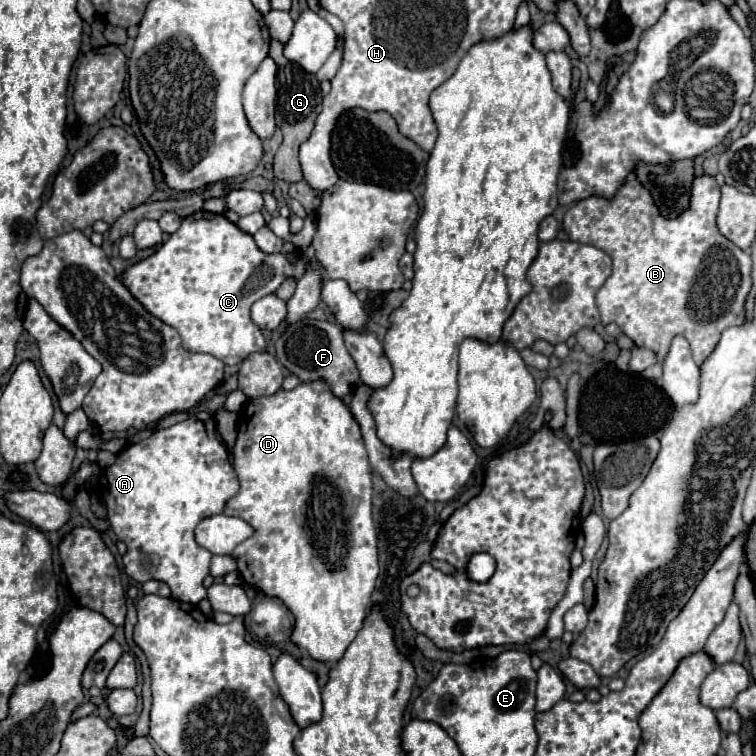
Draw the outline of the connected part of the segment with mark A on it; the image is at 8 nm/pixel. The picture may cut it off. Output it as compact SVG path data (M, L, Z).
M208 414L208 420L188 418L170 428L156 430L150 438L144 438L118 454L116 462L108 466L100 478L100 494L106 504L112 530L116 538L128 546L126 554L122 556L124 572L138 584L154 578L166 582L172 588L172 598L188 604L198 604L206 598L206 588L202 586L202 582L210 572L212 558L208 550L196 544L194 528L200 520L220 514L226 502L236 496L240 488L236 472L228 460L228 452L218 440L215 423L210 422L213 418L211 416Z

